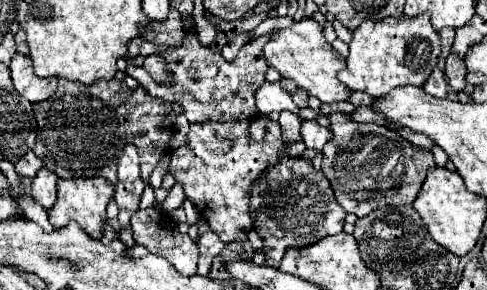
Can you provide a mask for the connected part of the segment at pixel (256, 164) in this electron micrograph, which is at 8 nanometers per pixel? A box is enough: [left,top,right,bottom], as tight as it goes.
[127,19,283,261]

